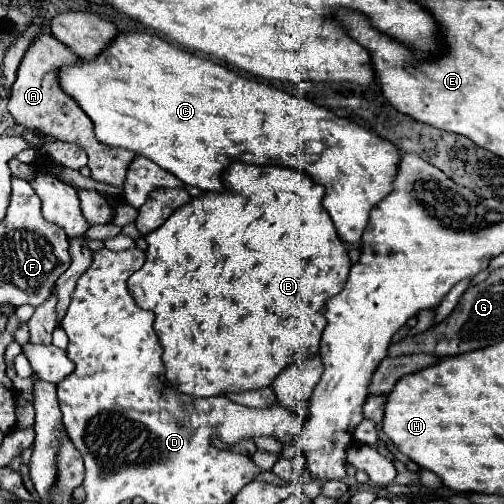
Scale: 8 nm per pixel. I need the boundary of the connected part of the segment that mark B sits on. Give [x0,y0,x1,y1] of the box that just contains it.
[128,161,350,397]

